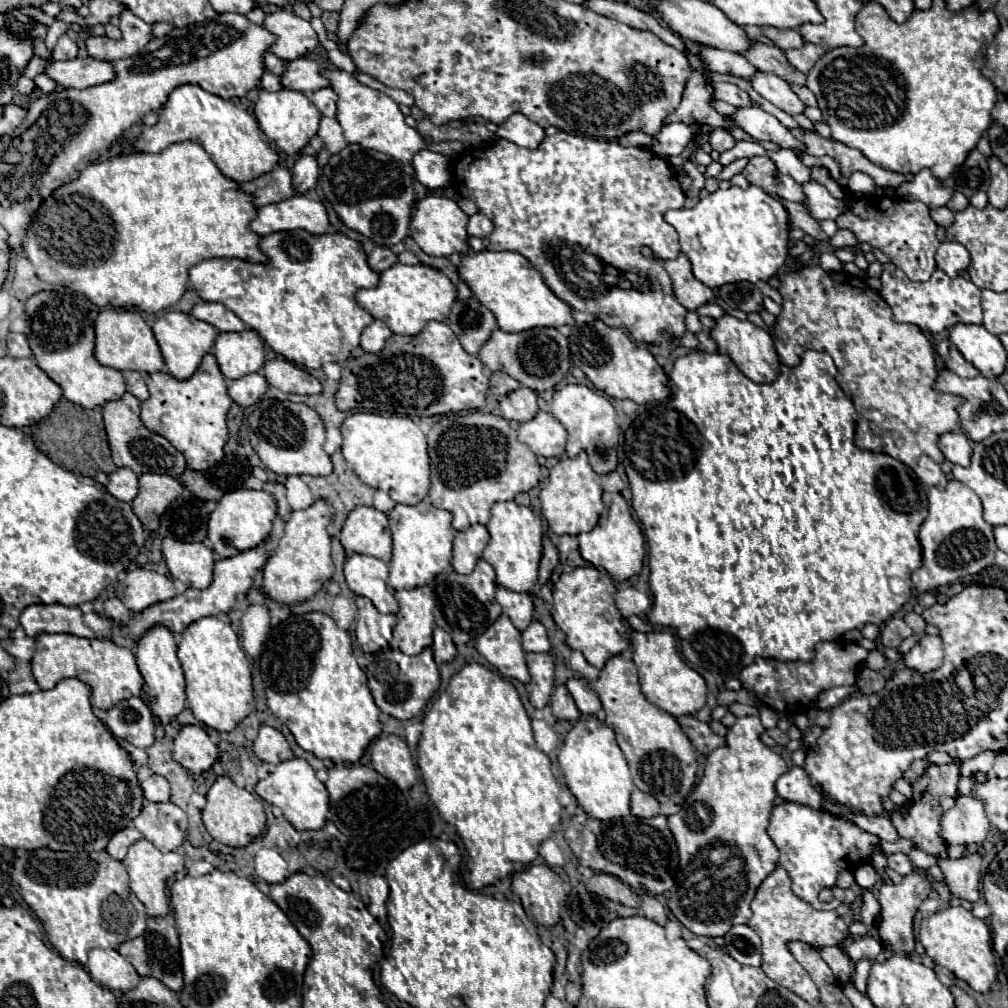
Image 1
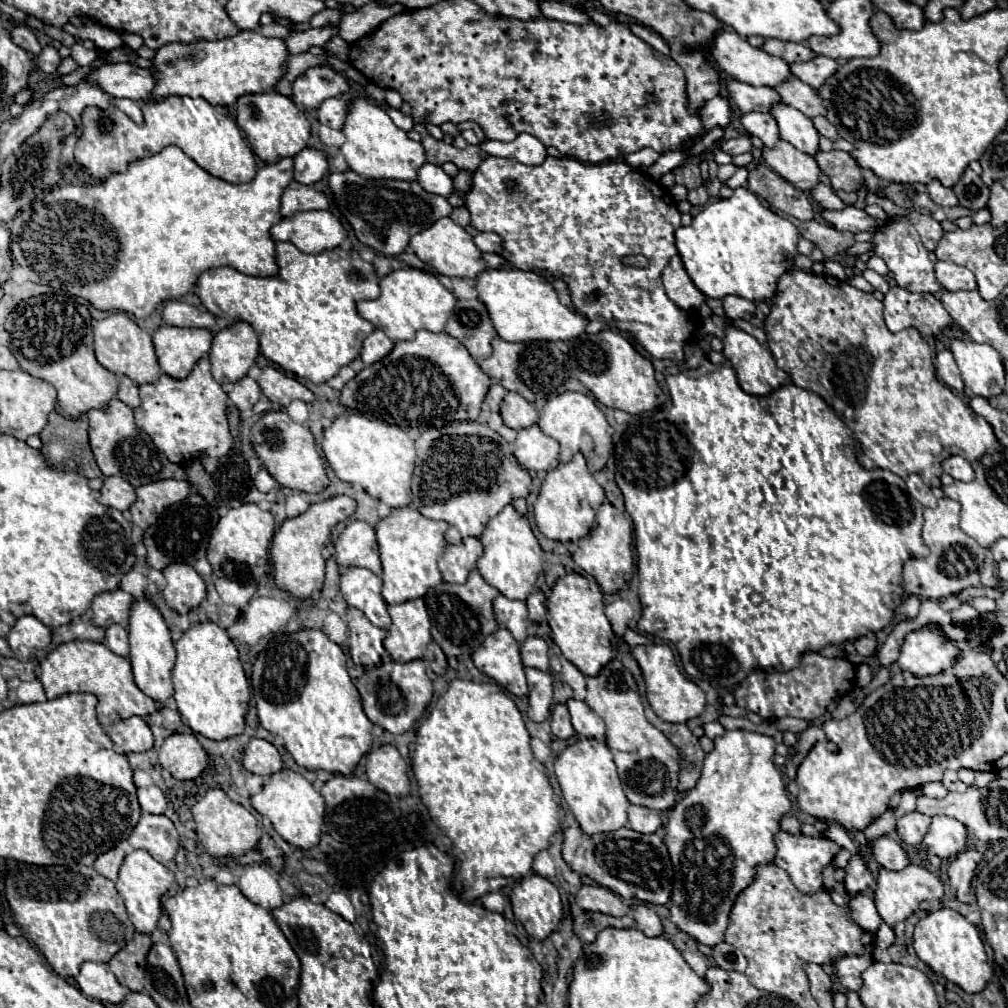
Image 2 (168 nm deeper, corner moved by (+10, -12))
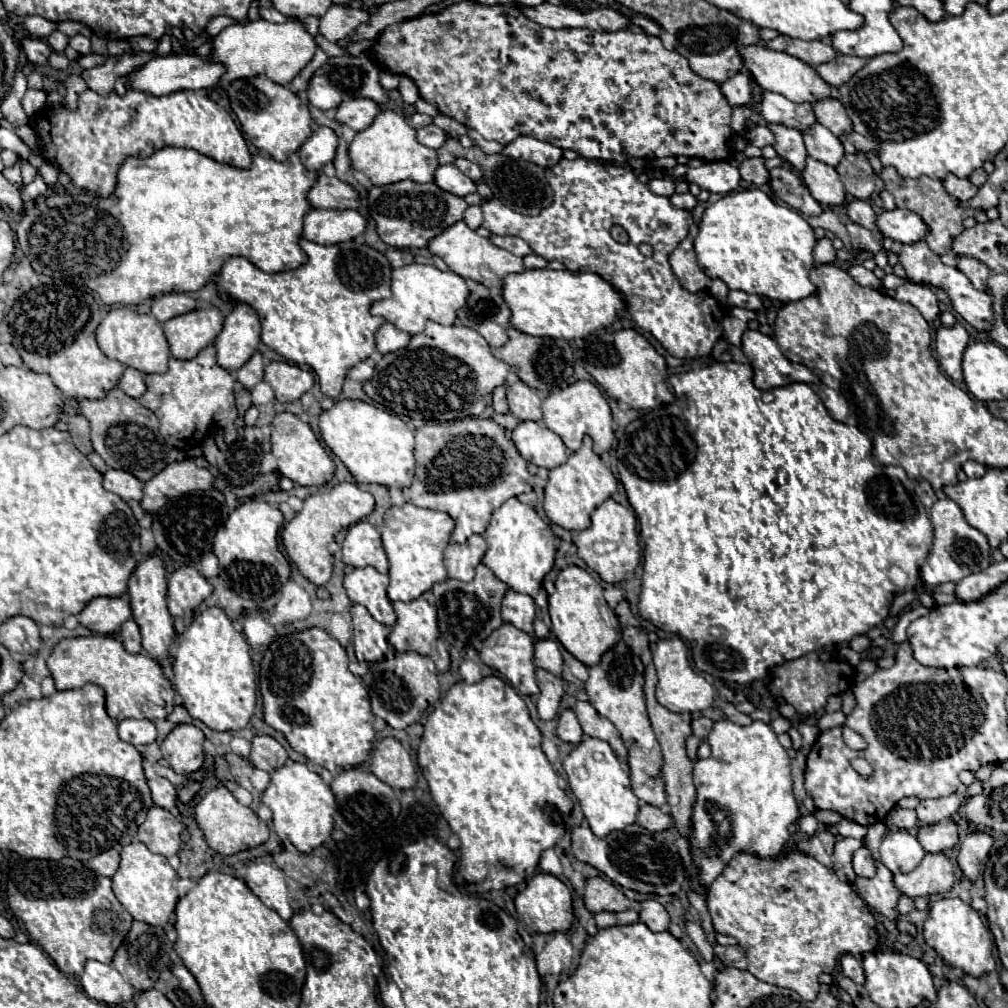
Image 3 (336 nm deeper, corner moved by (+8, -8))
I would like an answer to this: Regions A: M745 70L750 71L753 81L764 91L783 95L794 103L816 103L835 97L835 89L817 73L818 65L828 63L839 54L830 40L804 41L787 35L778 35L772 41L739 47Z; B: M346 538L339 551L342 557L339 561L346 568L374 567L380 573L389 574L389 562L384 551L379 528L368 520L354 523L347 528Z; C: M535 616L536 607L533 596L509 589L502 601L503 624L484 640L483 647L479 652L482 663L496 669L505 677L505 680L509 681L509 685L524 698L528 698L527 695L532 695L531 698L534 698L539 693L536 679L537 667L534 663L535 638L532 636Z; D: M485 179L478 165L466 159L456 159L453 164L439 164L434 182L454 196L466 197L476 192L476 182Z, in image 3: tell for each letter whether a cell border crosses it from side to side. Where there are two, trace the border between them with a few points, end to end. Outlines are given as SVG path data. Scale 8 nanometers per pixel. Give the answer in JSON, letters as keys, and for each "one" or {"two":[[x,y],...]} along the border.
{"A":{"two":[[761,43],[787,52],[814,67]]},"B":"one","C":{"two":[[503,622],[510,622],[531,635]]},"D":{"two":[[453,164],[464,173],[475,183]]}}

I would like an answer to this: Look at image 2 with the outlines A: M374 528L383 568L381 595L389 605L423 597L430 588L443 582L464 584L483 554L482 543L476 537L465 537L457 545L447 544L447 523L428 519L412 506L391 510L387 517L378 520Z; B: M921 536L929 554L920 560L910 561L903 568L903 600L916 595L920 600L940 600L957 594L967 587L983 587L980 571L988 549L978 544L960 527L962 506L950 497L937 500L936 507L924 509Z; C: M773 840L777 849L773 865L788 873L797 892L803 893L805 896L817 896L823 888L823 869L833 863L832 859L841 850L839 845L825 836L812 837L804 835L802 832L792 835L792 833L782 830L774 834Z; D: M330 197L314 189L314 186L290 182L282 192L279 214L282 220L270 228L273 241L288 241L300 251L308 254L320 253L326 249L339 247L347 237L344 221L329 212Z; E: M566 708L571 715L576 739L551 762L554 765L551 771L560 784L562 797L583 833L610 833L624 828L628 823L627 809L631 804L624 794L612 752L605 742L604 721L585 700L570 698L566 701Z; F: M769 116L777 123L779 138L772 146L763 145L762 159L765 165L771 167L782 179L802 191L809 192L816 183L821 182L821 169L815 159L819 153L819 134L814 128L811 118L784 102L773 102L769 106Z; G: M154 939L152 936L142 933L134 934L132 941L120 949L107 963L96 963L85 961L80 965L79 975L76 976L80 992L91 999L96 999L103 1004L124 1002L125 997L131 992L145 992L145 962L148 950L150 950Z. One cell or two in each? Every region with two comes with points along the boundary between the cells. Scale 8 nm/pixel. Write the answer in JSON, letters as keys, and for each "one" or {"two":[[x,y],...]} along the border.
{"A":{"two":[[447,544],[437,562],[443,581]]},"B":"one","C":"one","D":{"two":[[328,210],[299,210],[282,218]]},"E":{"two":[[576,736],[601,738],[604,740]]},"F":{"two":[[779,138],[787,140],[800,151],[814,156]]},"G":{"two":[[107,963],[109,969],[130,992]]}}

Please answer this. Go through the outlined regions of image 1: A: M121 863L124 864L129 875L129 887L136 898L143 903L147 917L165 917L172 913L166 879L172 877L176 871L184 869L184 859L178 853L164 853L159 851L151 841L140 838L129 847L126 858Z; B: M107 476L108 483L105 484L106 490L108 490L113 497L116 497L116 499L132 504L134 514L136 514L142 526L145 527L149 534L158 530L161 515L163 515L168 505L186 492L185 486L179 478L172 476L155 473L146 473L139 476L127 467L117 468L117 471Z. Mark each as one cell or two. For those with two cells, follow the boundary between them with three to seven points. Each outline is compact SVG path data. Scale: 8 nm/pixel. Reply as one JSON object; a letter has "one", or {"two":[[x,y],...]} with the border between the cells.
{"A":"one","B":{"two":[[139,476],[138,491],[131,502]]}}

